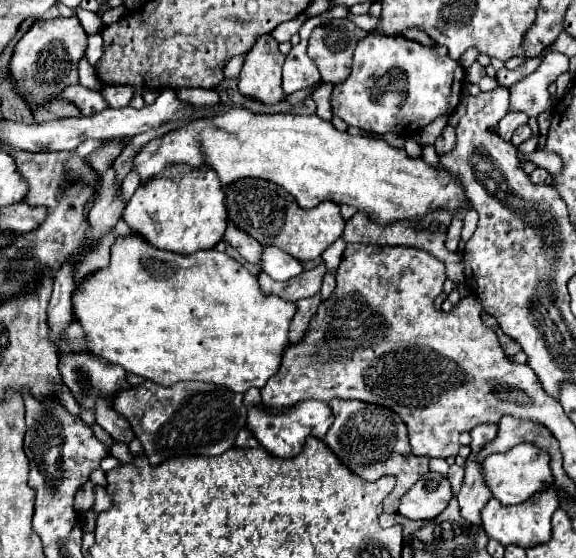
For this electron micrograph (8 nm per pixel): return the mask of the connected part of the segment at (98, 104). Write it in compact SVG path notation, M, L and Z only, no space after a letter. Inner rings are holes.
M67 86L65 90L61 90L59 94L53 94L51 100L67 100L71 104L75 104L83 116L91 116L91 114L97 114L105 108L109 108L107 100L103 100L103 96L95 90L89 90L85 86Z

